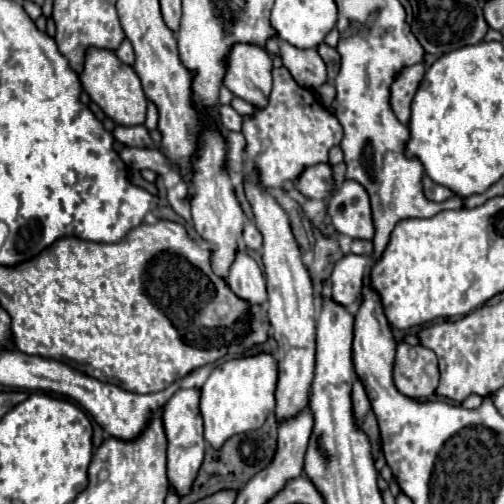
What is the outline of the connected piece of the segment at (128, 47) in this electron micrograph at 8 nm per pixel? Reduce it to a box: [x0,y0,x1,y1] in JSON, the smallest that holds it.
[116,40,134,64]

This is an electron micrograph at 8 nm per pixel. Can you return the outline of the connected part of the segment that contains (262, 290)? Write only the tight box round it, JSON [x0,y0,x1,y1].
[228,252,266,306]

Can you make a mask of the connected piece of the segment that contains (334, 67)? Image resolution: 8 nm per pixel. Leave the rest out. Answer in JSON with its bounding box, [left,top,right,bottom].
[318,42,340,82]

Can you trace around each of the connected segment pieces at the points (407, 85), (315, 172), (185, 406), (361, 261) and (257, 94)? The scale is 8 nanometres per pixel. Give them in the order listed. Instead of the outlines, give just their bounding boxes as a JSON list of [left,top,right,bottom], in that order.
[[390,62,426,124],[294,164,332,200],[164,388,206,496],[330,254,370,308],[224,44,272,106]]

